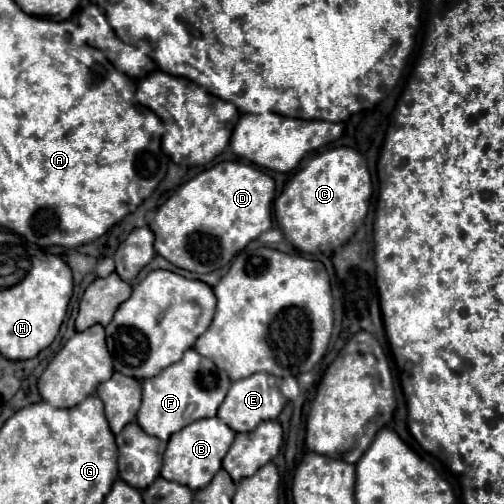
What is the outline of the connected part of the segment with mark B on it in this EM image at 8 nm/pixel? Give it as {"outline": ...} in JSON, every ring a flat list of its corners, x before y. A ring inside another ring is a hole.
{"outline":[[202,418,192,422,190,426,178,430,178,434,172,434,168,440,168,448,164,452,164,466,160,476,178,484,188,486,190,490,198,490,202,486,208,486,214,474,222,466,222,458,228,452,236,432,230,430,220,418]]}

